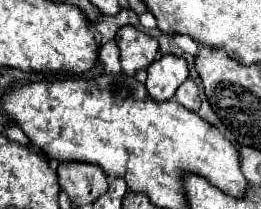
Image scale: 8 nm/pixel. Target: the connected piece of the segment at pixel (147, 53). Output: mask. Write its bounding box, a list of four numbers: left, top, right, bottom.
[116,25,158,75]

